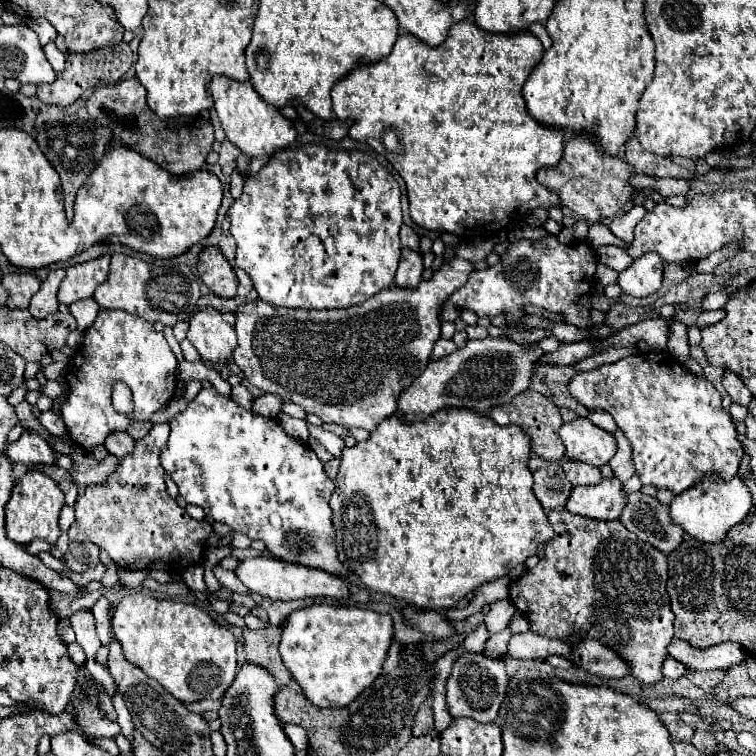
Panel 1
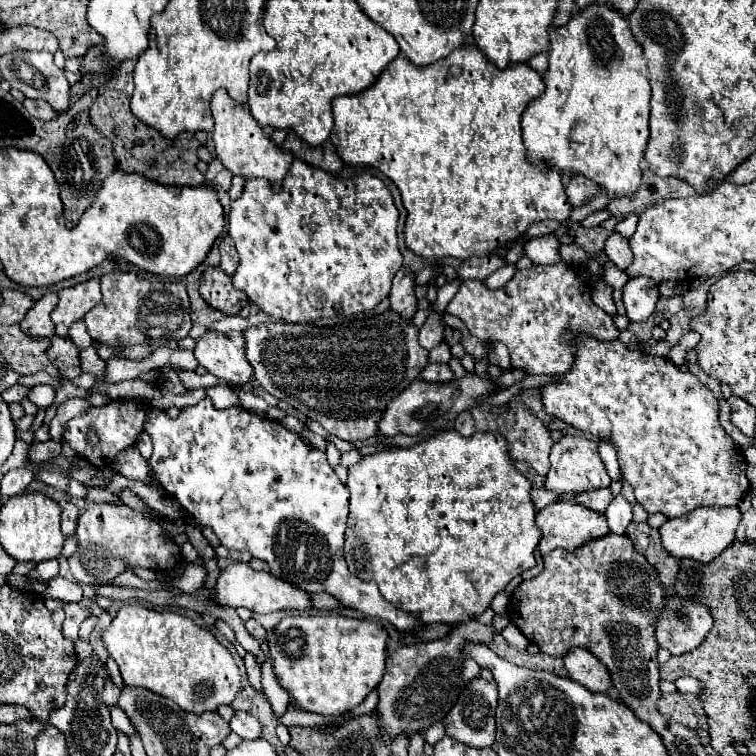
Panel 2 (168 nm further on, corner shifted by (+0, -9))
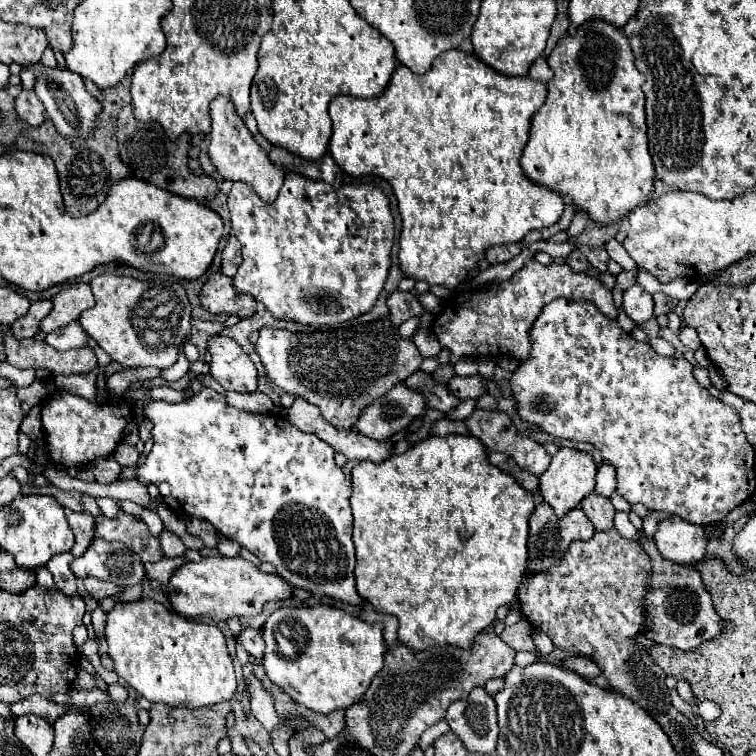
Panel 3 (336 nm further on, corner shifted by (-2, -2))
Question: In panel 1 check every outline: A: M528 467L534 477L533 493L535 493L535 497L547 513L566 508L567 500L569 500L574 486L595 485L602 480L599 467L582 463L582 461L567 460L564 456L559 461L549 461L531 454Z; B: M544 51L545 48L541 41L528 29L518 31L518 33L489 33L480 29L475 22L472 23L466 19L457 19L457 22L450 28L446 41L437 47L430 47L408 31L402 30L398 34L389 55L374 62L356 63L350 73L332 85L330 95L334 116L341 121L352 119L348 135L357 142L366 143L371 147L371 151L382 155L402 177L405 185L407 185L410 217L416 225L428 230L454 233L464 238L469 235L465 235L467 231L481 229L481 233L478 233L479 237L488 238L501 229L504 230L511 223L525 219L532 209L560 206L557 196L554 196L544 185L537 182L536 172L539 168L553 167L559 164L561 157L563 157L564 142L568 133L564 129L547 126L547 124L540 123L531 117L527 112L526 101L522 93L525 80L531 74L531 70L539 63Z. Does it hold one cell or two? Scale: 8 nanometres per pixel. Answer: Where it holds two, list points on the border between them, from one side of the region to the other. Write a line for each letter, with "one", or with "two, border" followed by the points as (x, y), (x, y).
A: two, border (559, 461), (564, 475), (573, 486)
B: one

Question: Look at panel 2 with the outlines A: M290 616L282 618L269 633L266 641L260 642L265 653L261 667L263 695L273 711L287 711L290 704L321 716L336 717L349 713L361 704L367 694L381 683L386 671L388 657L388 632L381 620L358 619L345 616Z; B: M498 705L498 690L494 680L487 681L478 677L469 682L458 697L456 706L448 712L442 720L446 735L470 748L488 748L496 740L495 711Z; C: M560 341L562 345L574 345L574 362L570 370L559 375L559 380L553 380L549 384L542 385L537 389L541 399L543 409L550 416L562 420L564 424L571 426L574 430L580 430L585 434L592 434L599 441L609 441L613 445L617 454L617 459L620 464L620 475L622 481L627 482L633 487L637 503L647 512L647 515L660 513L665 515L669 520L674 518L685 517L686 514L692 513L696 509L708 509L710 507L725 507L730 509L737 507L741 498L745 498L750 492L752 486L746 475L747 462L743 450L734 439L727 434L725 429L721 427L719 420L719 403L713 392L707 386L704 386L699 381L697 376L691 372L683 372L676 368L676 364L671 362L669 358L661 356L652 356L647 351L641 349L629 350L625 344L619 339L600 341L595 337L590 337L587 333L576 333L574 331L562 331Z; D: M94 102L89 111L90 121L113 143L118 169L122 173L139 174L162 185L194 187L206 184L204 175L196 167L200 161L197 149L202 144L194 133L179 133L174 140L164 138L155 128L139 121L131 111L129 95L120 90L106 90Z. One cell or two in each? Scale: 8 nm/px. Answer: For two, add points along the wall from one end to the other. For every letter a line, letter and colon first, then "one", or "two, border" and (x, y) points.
A: two, border (266, 640), (273, 675), (288, 693), (292, 703)
B: one
C: one
D: one

